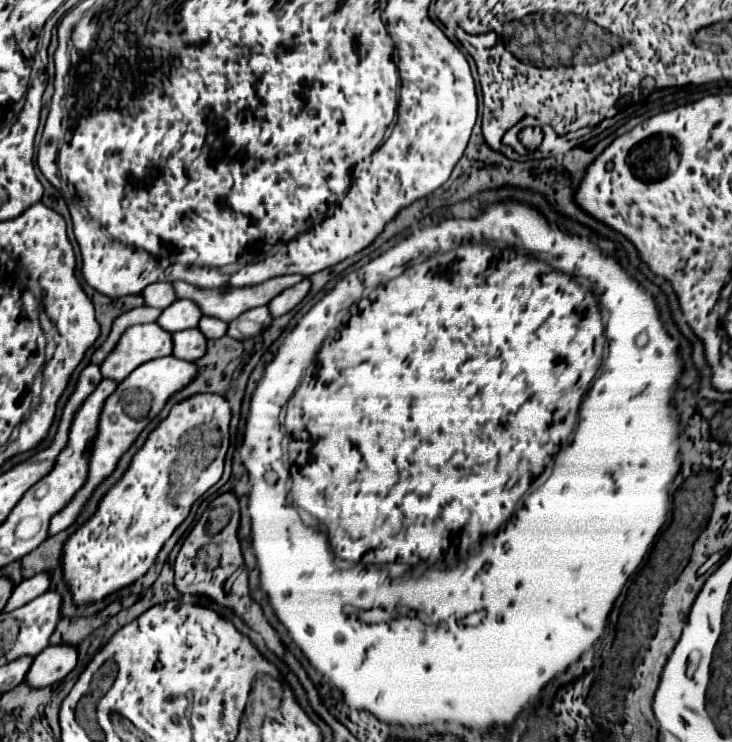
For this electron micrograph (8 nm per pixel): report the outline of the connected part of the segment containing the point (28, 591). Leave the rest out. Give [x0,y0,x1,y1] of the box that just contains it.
[3,574,49,614]

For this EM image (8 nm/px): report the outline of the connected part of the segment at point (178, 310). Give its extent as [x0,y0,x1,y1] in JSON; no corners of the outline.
[155,300,201,332]

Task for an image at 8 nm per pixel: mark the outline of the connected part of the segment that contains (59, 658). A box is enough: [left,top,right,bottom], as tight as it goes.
[25,644,77,688]

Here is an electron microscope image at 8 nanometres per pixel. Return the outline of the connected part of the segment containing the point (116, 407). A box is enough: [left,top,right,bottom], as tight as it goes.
[49,356,195,534]

